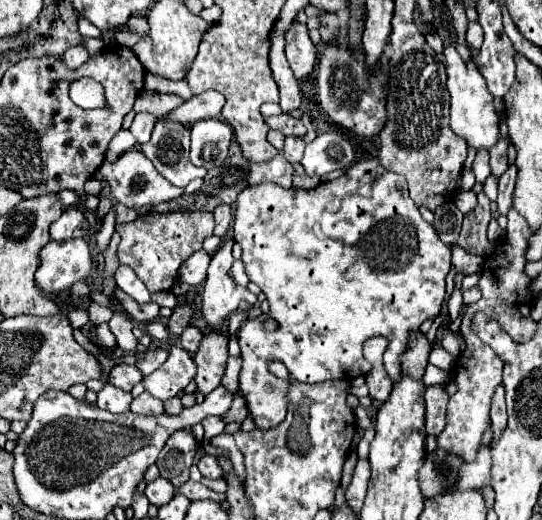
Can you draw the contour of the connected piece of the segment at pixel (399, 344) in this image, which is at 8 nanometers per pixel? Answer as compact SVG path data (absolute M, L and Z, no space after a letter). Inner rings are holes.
M376 158L372 160L362 160L362 162L356 162L352 164L340 178L336 180L330 180L330 182L322 182L320 186L312 188L312 190L298 190L298 188L282 188L282 186L276 186L272 182L264 182L260 186L248 186L246 190L242 190L242 194L238 194L238 200L236 200L236 206L238 210L234 210L234 240L242 246L242 260L244 260L244 266L246 266L246 274L250 278L250 282L258 284L260 290L264 292L268 304L270 304L270 312L268 314L262 314L258 318L248 318L246 324L240 328L238 332L238 342L240 342L240 348L242 348L242 370L240 370L240 390L244 392L244 398L246 398L246 406L248 410L252 412L254 420L256 420L256 428L270 428L270 426L276 426L278 422L282 422L282 418L286 416L286 408L288 408L288 400L286 400L286 390L288 390L288 380L280 380L276 378L268 366L270 362L274 360L280 360L286 364L286 368L290 370L290 376L300 380L300 382L322 382L322 380L352 380L356 376L366 376L372 366L364 360L362 356L362 344L372 338L372 336L384 336L388 340L388 348L384 352L384 370L388 372L388 376L398 382L400 380L400 374L402 374L402 364L400 364L400 356L408 350L408 340L410 340L410 334L412 332L418 332L420 324L428 318L436 318L440 314L440 308L442 308L442 302L444 302L444 296L446 296L446 274L450 270L450 248L438 238L436 230L432 228L432 224L428 224L416 204L412 202L412 198L408 196L408 190L406 190L406 178L402 178L402 174L394 174L394 172L388 172L384 170ZM264 318L274 318L280 326L276 332L266 332L262 328L262 322Z

